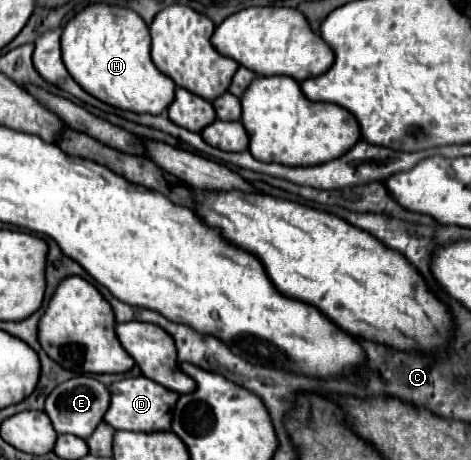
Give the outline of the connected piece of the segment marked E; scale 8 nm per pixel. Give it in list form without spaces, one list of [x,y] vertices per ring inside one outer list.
[[[75,375],[73,379],[57,385],[45,401],[45,413],[53,421],[57,433],[71,433],[81,439],[87,439],[93,433],[93,427],[103,421],[105,411],[109,409],[109,389],[87,375]]]

